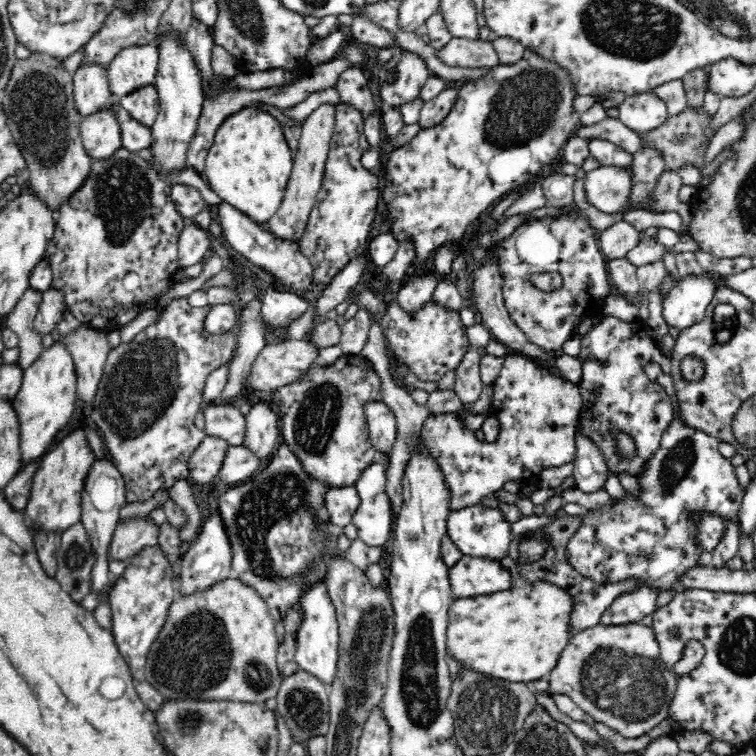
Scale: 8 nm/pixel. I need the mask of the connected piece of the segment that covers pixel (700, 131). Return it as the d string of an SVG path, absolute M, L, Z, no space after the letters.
M684 109L680 114L667 118L667 121L658 128L648 132L636 132L640 137L640 148L652 148L661 152L665 159L667 170L676 170L682 164L693 164L700 169L704 162L706 150L706 126L710 118L702 109Z

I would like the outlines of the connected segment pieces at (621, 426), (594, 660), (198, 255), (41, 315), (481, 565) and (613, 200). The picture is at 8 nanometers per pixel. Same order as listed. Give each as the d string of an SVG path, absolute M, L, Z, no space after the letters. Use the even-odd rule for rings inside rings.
M602 315L600 320L594 320L594 324L586 333L579 335L579 339L581 353L576 358L582 364L582 380L578 384L582 398L580 430L600 450L610 476L619 478L622 474L629 474L642 480L642 474L646 474L649 469L652 458L656 456L660 448L661 437L672 423L677 410L664 388L652 380L646 368L650 363L658 363L660 368L668 374L671 371L671 359L662 352L658 341L649 334L646 322L641 319L637 319L637 322L628 322L620 321L612 315ZM613 429L630 435L636 443L638 456L632 462L619 460L615 441L612 439Z
M640 622L618 626L598 623L570 636L568 644L558 656L558 663L546 677L549 683L547 690L570 697L575 706L586 711L595 722L609 726L624 738L638 738L650 732L662 720L668 719L670 700L674 696L676 679L664 662L660 662L659 654L653 627L644 626Z
M186 222L178 239L180 266L192 266L206 260L204 256L209 246L207 231L194 222Z
M56 289L44 291L32 329L42 336L50 334L56 328L57 322L62 320L65 309L64 301L62 301L62 291Z
M463 555L449 568L449 583L455 597L472 598L510 590L510 575L500 560Z
M600 166L589 170L584 176L584 189L588 203L595 206L600 212L608 214L620 213L622 208L630 208L630 192L632 191L632 171L624 171L618 167Z

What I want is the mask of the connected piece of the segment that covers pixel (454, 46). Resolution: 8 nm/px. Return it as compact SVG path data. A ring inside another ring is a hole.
M452 38L443 48L436 49L436 55L446 66L462 68L493 68L498 64L494 46L484 40L462 40Z

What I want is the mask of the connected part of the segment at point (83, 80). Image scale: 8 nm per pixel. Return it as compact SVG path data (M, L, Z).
M86 63L73 74L74 105L82 118L106 109L114 97L107 79L107 70Z

